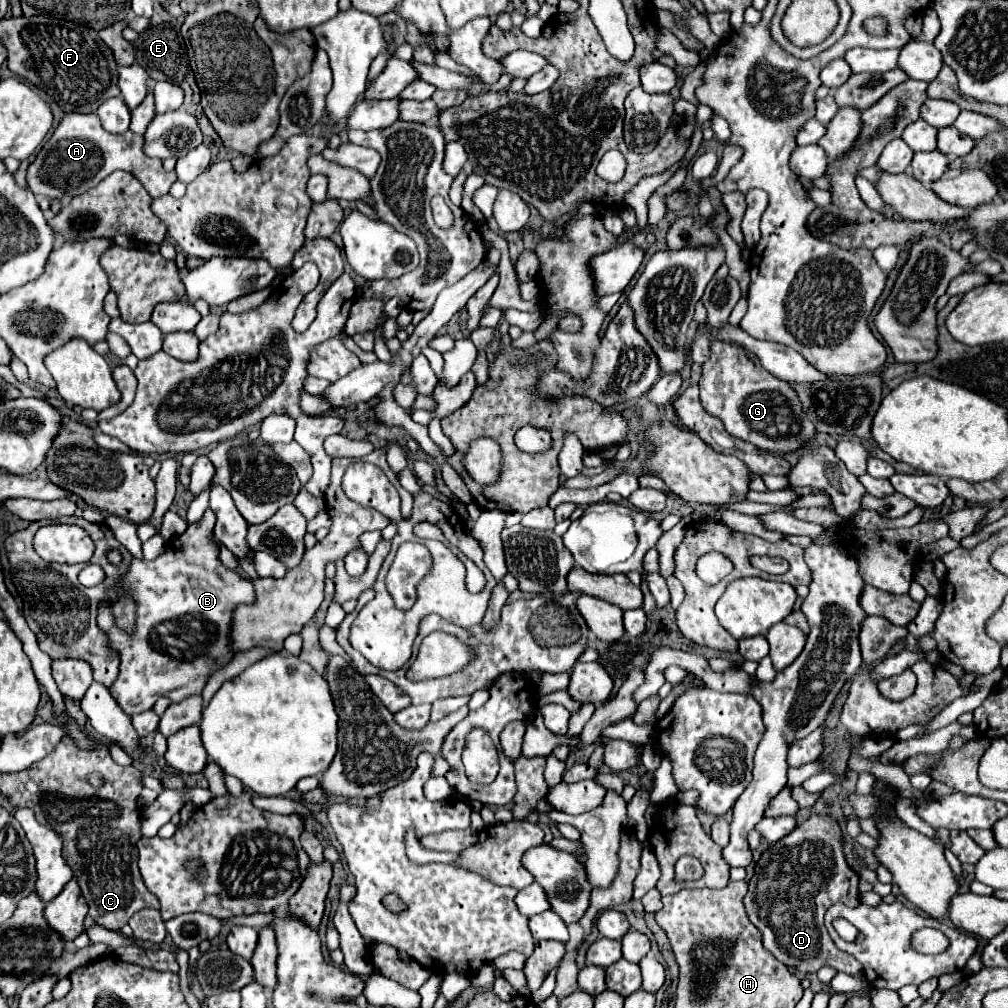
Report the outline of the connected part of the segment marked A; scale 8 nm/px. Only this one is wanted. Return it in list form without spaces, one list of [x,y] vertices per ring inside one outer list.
[[[66,113],[54,135],[44,143],[36,159],[30,163],[26,171],[26,183],[34,195],[46,197],[66,197],[66,195],[80,195],[90,187],[98,185],[106,179],[112,171],[128,171],[132,173],[152,197],[166,195],[170,185],[176,181],[176,173],[168,173],[162,167],[160,159],[146,157],[142,151],[144,137],[132,131],[124,135],[112,135],[102,129],[98,115],[90,113]]]

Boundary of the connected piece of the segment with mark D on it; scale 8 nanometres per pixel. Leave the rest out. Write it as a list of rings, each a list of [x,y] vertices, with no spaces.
[[[812,815],[762,853],[754,867],[744,905],[750,921],[762,931],[764,947],[784,965],[798,973],[816,973],[828,965],[836,971],[858,975],[862,973],[860,963],[834,947],[824,927],[824,913],[830,905],[846,903],[848,907],[856,907],[860,903],[860,891],[856,891],[858,879],[858,873],[848,867],[842,855],[838,823],[826,815]]]

